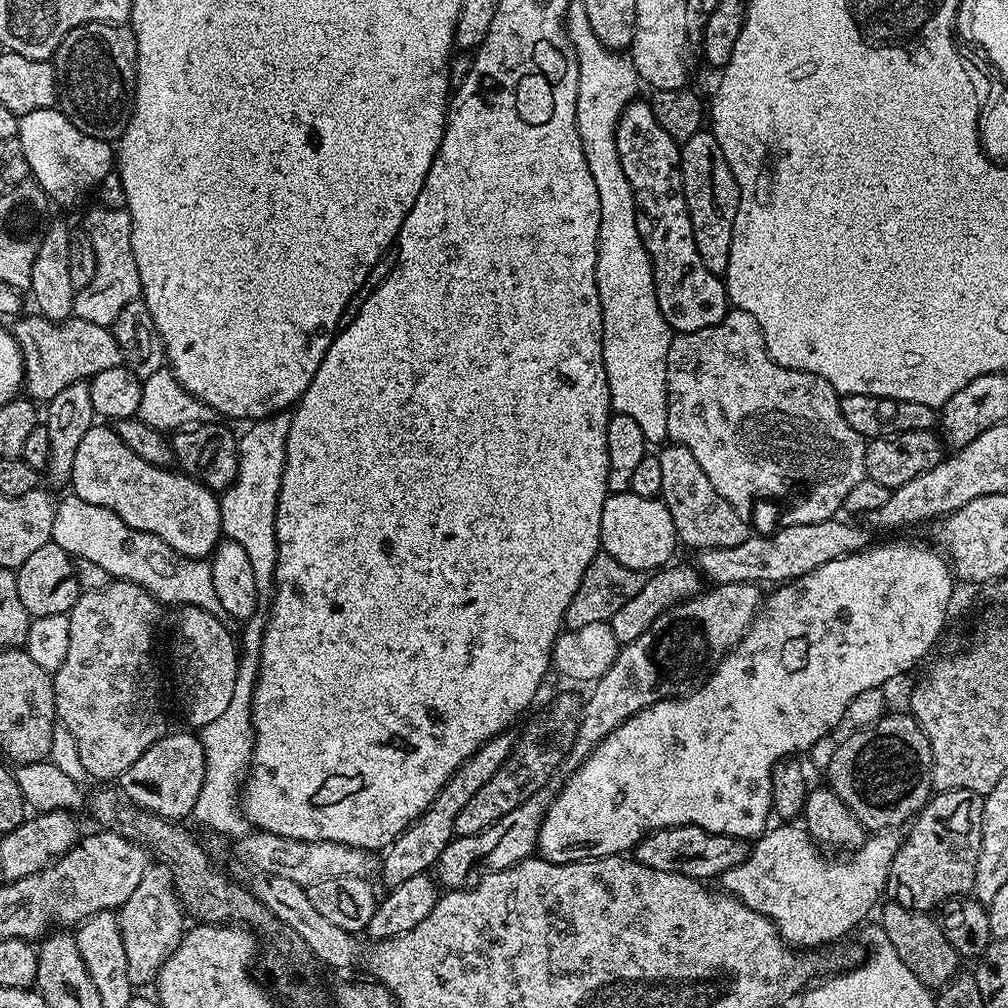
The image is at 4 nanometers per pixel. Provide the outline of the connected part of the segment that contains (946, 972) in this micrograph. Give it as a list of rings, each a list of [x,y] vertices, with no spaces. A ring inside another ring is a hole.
[[[888,902],[884,908],[883,935],[894,946],[898,958],[910,966],[912,973],[929,989],[939,990],[948,983],[948,979],[955,976],[961,967],[961,957],[956,955],[954,946],[946,938],[943,927],[932,921],[931,915],[923,912],[914,912],[911,908],[903,908],[895,902]]]

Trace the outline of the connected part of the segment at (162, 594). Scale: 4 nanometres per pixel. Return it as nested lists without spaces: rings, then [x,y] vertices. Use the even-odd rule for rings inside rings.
[[[74,494],[57,503],[54,514],[54,530],[51,543],[62,546],[73,558],[86,558],[106,569],[118,580],[129,580],[142,586],[161,605],[172,606],[172,584],[164,584],[160,580],[160,543],[162,538],[154,534],[146,534],[126,526],[118,514],[106,510],[102,506],[94,506],[90,502],[80,500]]]

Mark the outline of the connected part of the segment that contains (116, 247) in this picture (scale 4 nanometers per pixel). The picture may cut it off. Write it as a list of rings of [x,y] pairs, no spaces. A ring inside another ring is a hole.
[[[95,207],[89,210],[83,227],[94,246],[96,269],[90,286],[79,289],[73,295],[72,316],[77,320],[94,322],[106,328],[115,325],[120,320],[124,307],[140,296],[140,279],[138,278],[138,262],[134,262],[132,219],[128,209]]]

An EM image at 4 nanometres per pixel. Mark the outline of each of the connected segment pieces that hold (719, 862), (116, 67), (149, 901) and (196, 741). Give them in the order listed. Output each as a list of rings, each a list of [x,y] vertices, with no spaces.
[[[683,824],[648,833],[636,845],[634,858],[642,866],[650,866],[654,870],[666,870],[670,874],[688,876],[691,880],[712,882],[723,876],[726,870],[742,863],[749,851],[749,845],[743,840],[737,840],[735,836],[712,834],[693,824]]]
[[[83,24],[60,39],[54,57],[56,65],[56,95],[60,111],[82,130],[82,134],[109,142],[119,141],[126,130],[126,108],[120,103],[136,98],[136,36],[119,24]]]
[[[156,862],[149,867],[134,894],[130,894],[118,909],[118,919],[130,982],[134,986],[151,985],[166,958],[180,945],[180,938],[186,931],[186,913],[180,907],[176,887],[172,885],[172,873],[163,864]]]
[[[169,731],[167,736],[154,742],[130,770],[120,775],[119,791],[131,804],[177,822],[183,821],[183,816],[192,816],[194,802],[198,802],[198,793],[202,790],[202,778],[206,778],[206,754],[199,735],[188,732]]]

